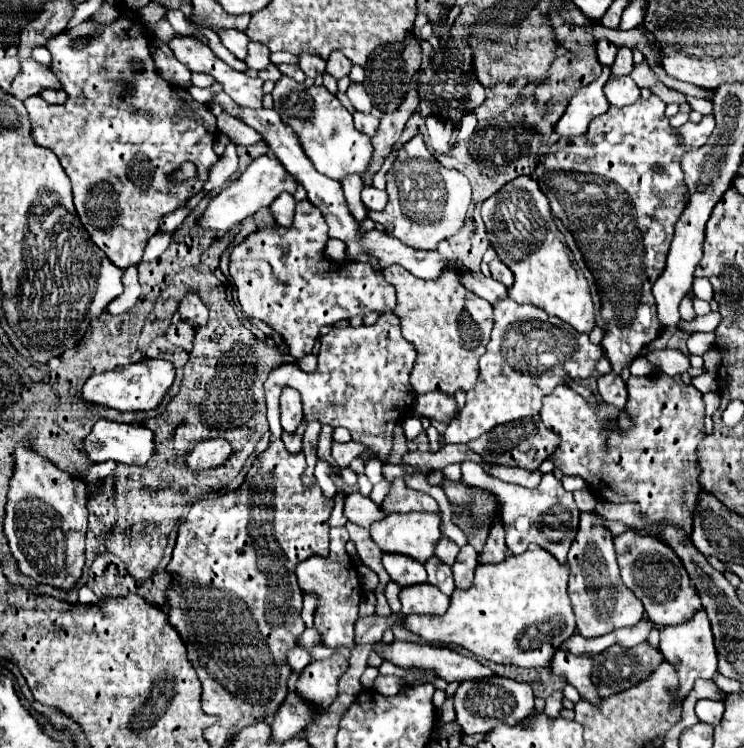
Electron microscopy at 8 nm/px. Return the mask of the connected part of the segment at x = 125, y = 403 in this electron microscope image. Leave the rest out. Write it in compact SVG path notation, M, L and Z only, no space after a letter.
M145 358L137 364L125 366L121 370L111 370L111 372L91 376L83 386L83 398L87 402L103 404L107 408L115 408L115 410L121 410L121 412L127 412L127 410L147 412L147 410L157 408L163 402L173 380L175 380L175 366L171 362Z

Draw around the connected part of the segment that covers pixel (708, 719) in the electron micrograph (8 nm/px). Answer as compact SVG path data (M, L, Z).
M699 700L695 706L695 714L701 722L705 724L719 724L721 716L723 716L723 702L715 702L715 700Z

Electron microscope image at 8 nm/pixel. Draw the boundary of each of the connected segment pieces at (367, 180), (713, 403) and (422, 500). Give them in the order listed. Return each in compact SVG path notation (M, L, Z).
M413 82L413 90L407 94L407 98L403 100L403 104L393 112L393 114L383 114L381 116L381 124L377 130L377 136L373 138L373 158L371 158L371 172L367 172L367 176L363 178L363 186L371 186L373 184L373 176L379 172L379 168L383 166L385 158L389 156L389 152L395 148L405 122L409 120L409 116L417 110L419 106L419 98L417 98L417 82Z
M719 390L707 392L703 395L703 400L705 403L706 415L712 415L717 410L717 408L719 408L721 393L719 392Z
M401 478L393 480L391 490L379 508L385 516L393 512L439 512L437 502L429 494L407 490Z

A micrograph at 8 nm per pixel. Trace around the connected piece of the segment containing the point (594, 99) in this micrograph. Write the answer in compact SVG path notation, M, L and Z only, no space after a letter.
M602 65L601 78L597 78L589 86L583 86L571 98L565 114L561 116L555 128L559 136L567 136L567 138L581 136L583 132L587 132L587 126L595 116L605 114L609 110L609 102L603 94L603 84L607 82L607 76L610 76L610 73L610 68Z

